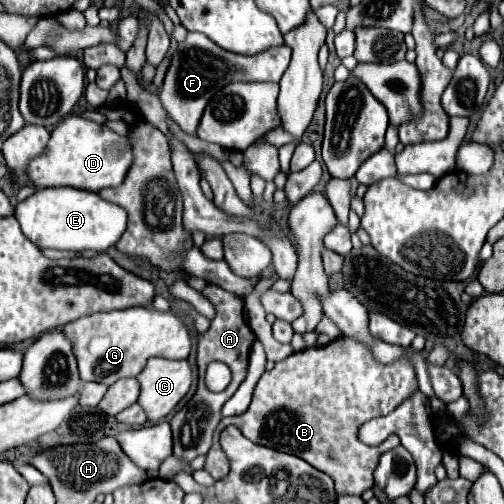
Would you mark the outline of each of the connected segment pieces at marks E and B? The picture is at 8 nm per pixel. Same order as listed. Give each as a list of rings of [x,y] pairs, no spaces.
[[[41,188],[15,206],[23,234],[39,248],[107,252],[127,230],[127,212],[99,194],[77,188]]]
[[[341,336],[333,342],[329,342],[327,346],[305,348],[301,352],[291,354],[289,358],[277,362],[271,372],[265,372],[261,376],[261,380],[257,382],[255,392],[253,392],[253,402],[243,414],[223,418],[219,422],[219,426],[215,428],[215,434],[213,434],[213,446],[205,460],[205,470],[215,480],[221,480],[223,476],[227,476],[229,468],[227,468],[227,458],[223,456],[223,450],[219,448],[219,434],[225,426],[233,424],[251,442],[263,444],[267,448],[273,448],[273,450],[279,450],[285,454],[295,454],[295,456],[303,458],[305,462],[309,462],[311,466],[315,466],[317,470],[329,474],[341,496],[345,496],[345,494],[361,496],[365,490],[373,488],[373,470],[375,470],[381,454],[399,446],[399,436],[391,434],[379,446],[367,446],[357,438],[357,432],[371,418],[391,414],[401,402],[405,402],[419,390],[415,366],[409,358],[413,352],[415,350],[409,346],[407,354],[403,358],[399,358],[391,364],[381,364],[379,360],[375,360],[375,356],[367,344],[363,344],[351,336]]]

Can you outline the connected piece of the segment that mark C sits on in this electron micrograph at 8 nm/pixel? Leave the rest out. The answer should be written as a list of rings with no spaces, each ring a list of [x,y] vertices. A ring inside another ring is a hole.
[[[155,356],[137,376],[141,384],[139,404],[147,412],[149,424],[165,418],[189,392],[193,372],[187,360],[169,360]]]

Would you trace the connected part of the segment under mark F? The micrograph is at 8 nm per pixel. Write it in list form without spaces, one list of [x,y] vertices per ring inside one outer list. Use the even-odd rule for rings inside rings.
[[[189,32],[183,42],[177,44],[177,50],[171,56],[171,64],[163,86],[159,90],[159,100],[169,118],[173,118],[181,130],[189,136],[195,136],[197,122],[201,120],[203,108],[215,90],[221,90],[227,82],[279,82],[291,62],[291,48],[281,44],[259,52],[255,56],[231,54],[211,42],[199,32]]]

